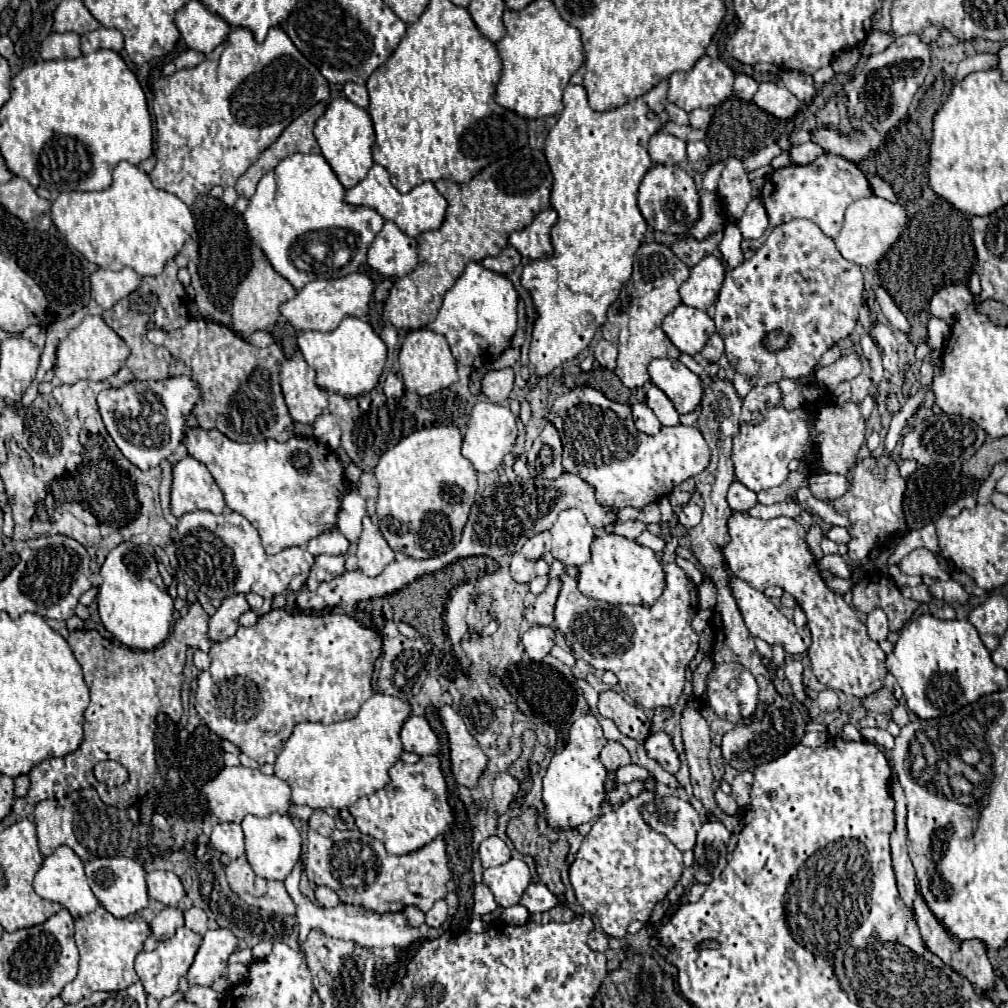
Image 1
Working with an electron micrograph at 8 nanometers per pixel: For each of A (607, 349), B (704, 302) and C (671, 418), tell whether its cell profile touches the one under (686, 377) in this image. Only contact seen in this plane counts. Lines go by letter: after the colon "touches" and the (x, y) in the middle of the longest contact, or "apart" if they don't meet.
A: apart
B: apart
C: touches (667, 397)

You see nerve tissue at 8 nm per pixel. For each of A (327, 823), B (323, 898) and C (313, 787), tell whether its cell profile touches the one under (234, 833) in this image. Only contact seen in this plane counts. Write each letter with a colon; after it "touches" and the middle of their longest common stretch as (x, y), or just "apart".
A: apart
B: apart
C: apart

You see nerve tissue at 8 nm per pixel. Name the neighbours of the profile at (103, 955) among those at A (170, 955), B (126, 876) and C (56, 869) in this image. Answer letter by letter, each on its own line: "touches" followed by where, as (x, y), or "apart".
A: touches (133, 966)
B: touches (113, 915)
C: touches (87, 913)

